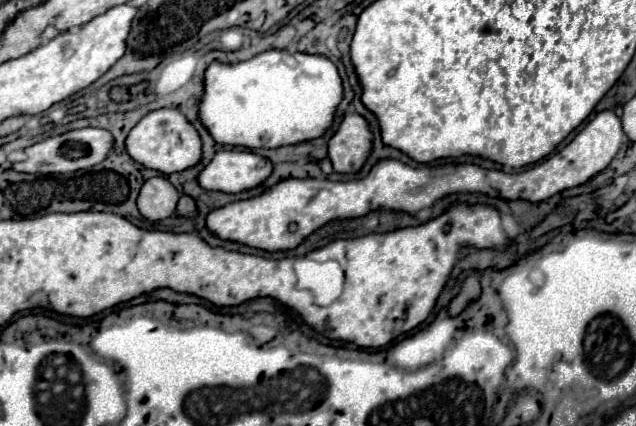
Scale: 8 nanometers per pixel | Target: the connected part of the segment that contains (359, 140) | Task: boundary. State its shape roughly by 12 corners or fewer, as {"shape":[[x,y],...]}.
{"shape":[[344,113],[328,141],[338,173],[356,173],[372,147],[368,123]]}

